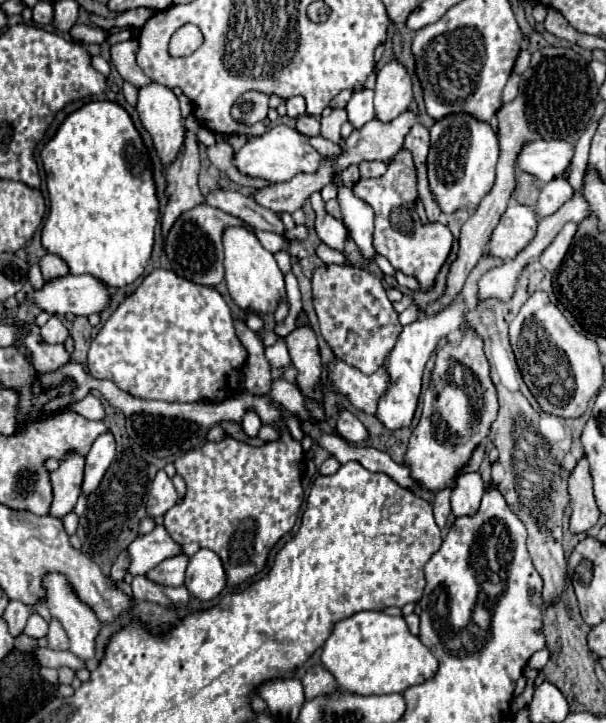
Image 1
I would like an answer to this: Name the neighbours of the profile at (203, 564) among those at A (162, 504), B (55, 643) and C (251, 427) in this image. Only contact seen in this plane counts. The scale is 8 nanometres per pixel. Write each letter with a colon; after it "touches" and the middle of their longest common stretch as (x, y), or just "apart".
A: apart
B: apart
C: apart

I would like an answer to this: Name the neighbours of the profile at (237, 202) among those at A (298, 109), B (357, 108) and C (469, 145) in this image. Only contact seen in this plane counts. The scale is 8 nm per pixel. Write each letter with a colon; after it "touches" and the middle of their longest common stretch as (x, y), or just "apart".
A: apart
B: apart
C: apart

